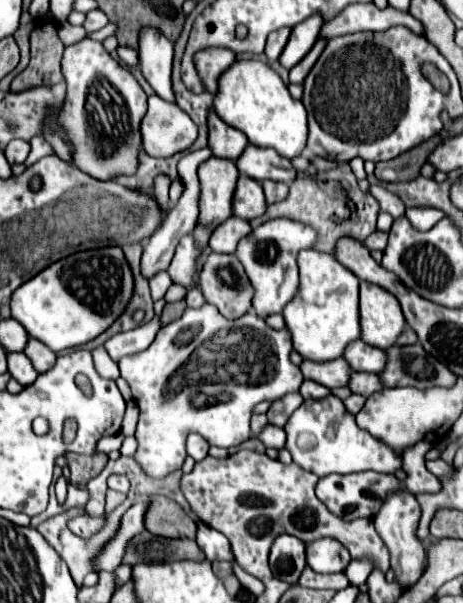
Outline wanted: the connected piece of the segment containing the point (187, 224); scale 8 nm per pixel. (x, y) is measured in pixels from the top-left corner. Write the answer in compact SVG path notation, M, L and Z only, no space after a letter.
M205 147L205 149L199 149L199 151L191 151L187 153L179 163L177 163L177 171L179 171L179 177L183 177L183 183L185 183L185 191L179 199L179 203L169 211L167 219L163 221L163 225L149 237L149 241L143 245L143 255L141 255L141 275L145 279L151 279L153 275L157 275L159 271L165 271L173 259L173 253L175 253L175 247L177 243L181 241L181 237L193 233L195 225L197 225L197 217L199 217L199 205L197 205L197 197L199 197L199 179L197 179L197 167L203 159L209 159L211 157L211 151Z

